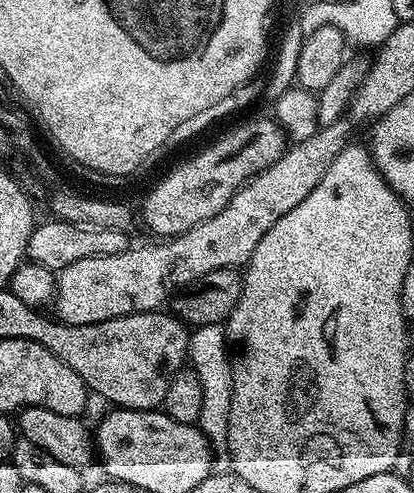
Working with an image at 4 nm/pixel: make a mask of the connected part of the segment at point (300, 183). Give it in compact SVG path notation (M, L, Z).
M348 121L323 125L308 135L308 139L291 144L272 167L257 173L238 189L212 219L204 219L204 223L184 231L179 237L159 240L154 243L158 245L146 245L143 249L128 247L116 255L81 257L76 263L57 270L52 302L57 320L65 325L87 325L133 313L153 313L163 308L177 273L182 283L193 283L208 275L208 271L245 266L252 251L256 251L256 243L268 235L272 223L284 219L296 203L308 199L312 187L316 187L324 171L332 167L332 159L336 159L351 140Z

